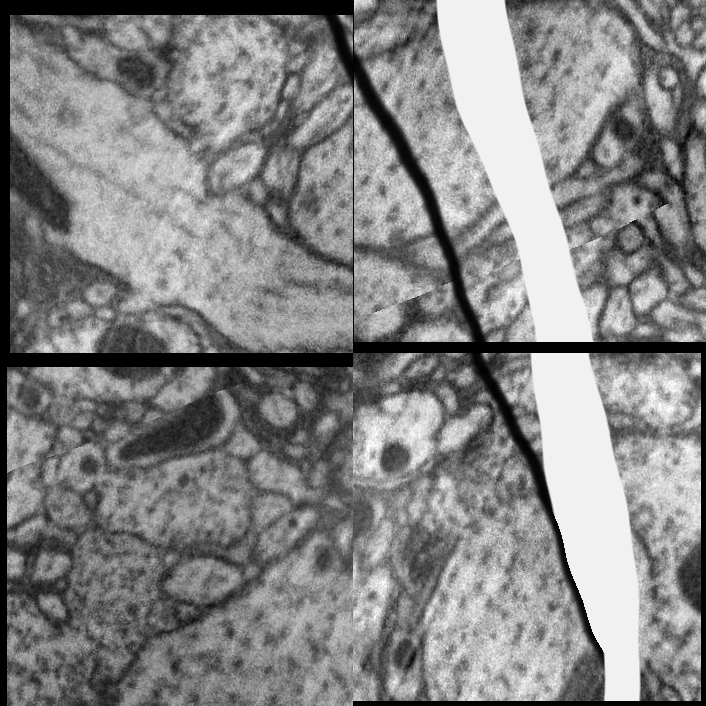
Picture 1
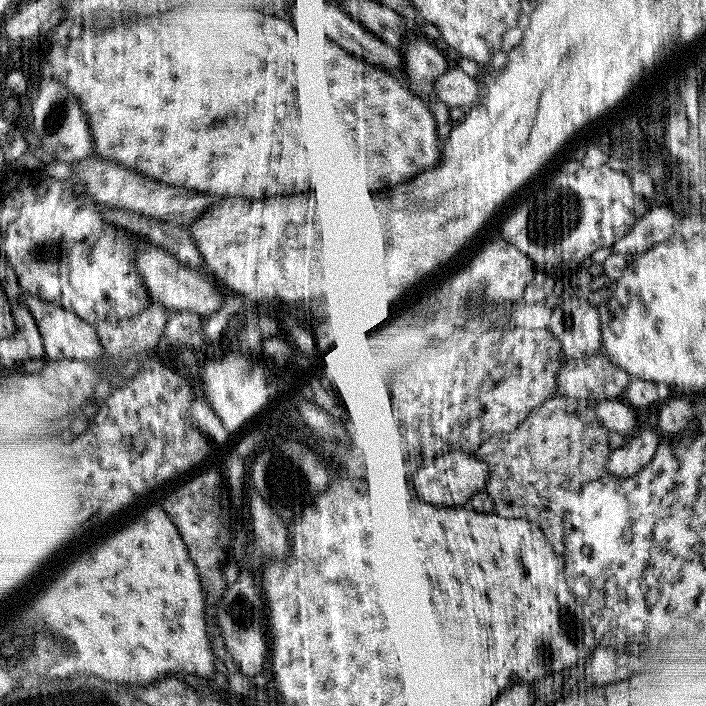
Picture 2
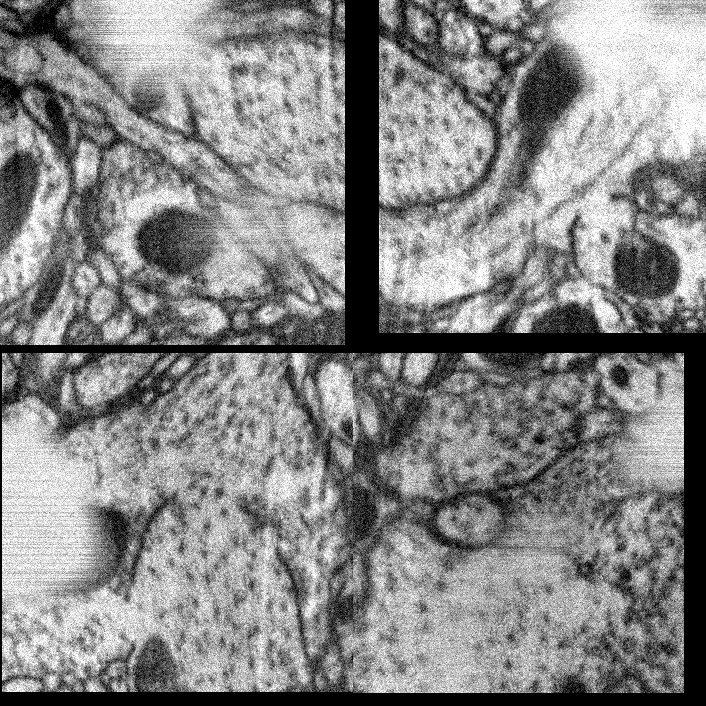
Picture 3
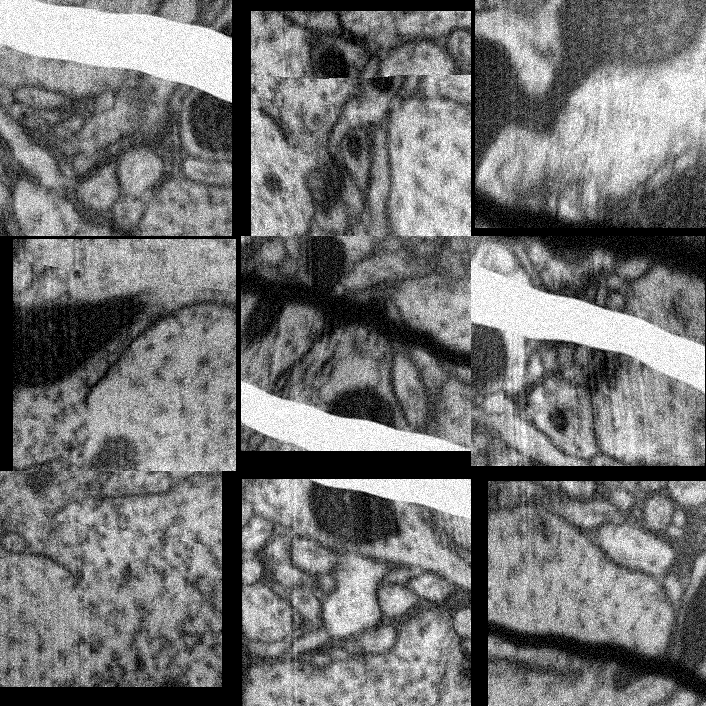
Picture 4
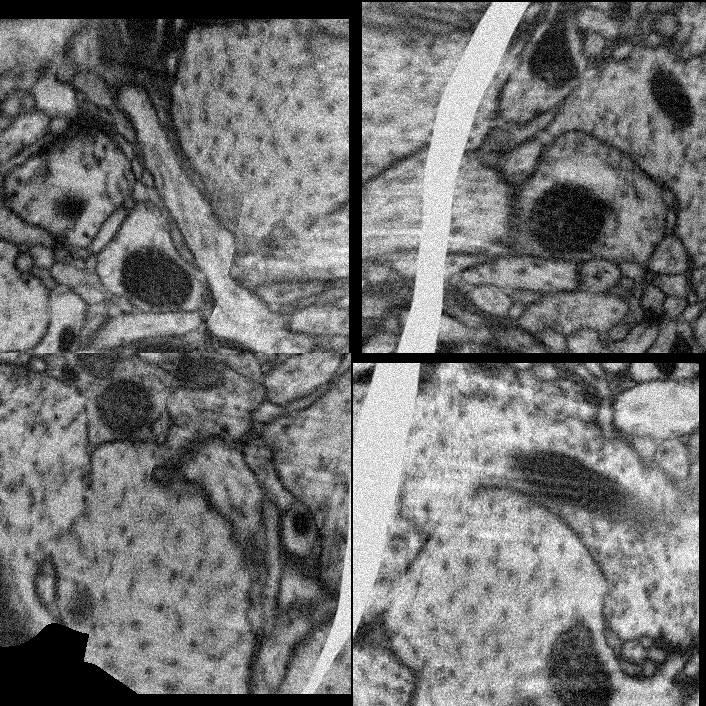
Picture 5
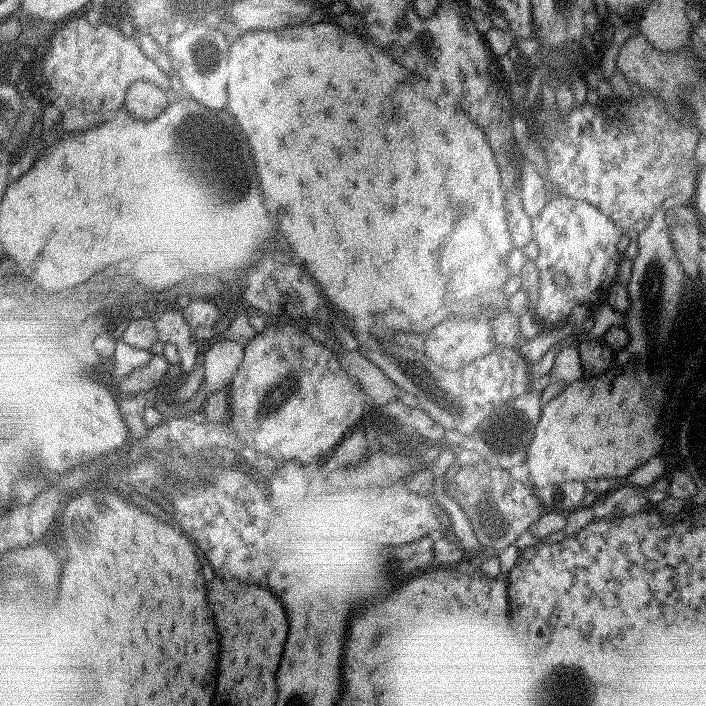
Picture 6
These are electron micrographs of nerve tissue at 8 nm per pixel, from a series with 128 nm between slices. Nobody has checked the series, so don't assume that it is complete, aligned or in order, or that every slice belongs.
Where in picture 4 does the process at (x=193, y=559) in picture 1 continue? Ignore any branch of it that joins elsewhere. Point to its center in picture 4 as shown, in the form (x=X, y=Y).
(x=429, y=64)

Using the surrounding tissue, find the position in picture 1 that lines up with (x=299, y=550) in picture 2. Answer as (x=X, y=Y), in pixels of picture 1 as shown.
(x=350, y=614)

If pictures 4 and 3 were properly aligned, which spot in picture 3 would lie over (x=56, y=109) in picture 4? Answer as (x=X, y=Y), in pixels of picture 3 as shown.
(x=390, y=309)

